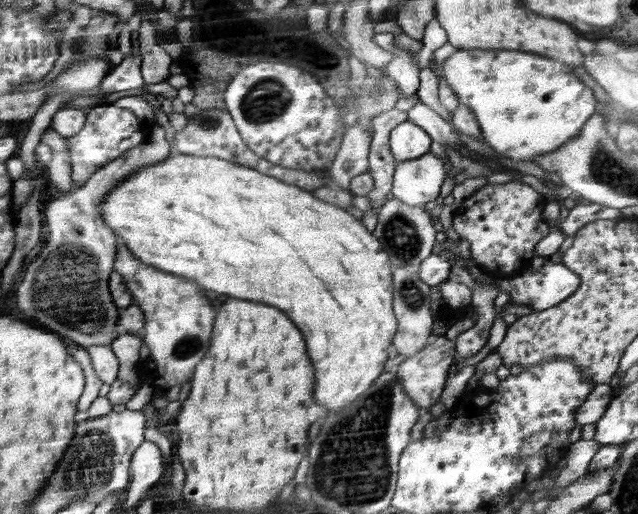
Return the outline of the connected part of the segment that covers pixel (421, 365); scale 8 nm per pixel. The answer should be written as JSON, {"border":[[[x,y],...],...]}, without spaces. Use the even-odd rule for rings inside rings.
{"border":[[[445,335],[438,336],[416,355],[408,357],[398,365],[397,373],[401,386],[405,387],[404,392],[412,398],[413,402],[416,402],[416,406],[422,411],[426,411],[440,401],[440,395],[443,393],[445,383],[447,383],[447,375],[452,363],[456,361],[455,353],[456,342],[449,340]]]}

